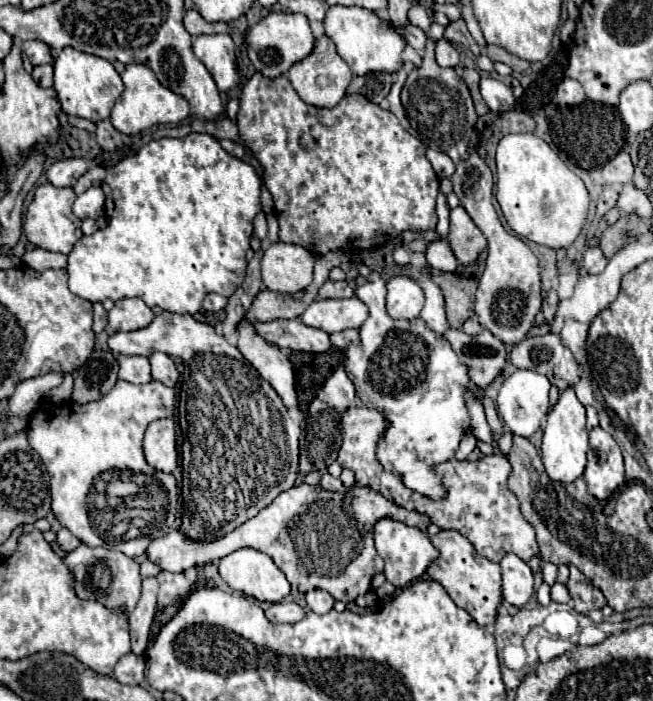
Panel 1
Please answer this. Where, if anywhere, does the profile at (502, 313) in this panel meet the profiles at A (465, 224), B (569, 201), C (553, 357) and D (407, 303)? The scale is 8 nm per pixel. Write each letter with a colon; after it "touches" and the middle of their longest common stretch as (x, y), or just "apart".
A: touches (476, 226)
B: touches (494, 185)
C: touches (519, 342)
D: apart

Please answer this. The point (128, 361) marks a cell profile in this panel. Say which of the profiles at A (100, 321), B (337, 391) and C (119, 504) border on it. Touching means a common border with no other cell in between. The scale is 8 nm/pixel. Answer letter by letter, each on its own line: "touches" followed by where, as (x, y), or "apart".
A: apart
B: apart
C: touches (133, 382)

